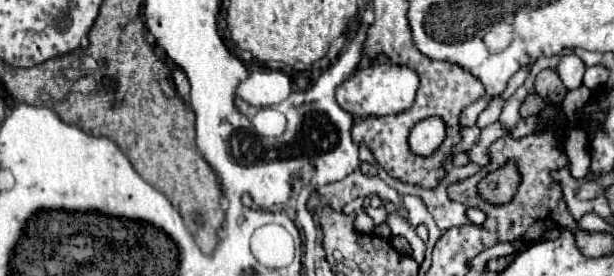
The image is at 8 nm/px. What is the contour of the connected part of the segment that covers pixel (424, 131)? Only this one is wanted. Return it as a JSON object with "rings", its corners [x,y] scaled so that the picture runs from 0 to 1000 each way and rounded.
{"rings":[[[695,428],[669,464],[666,536],[679,565],[702,565],[721,522],[725,493],[728,493],[725,442],[718,428]]]}

